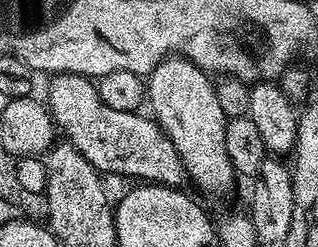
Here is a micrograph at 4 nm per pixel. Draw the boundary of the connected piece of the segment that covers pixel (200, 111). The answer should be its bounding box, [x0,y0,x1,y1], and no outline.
[144,57,236,195]

